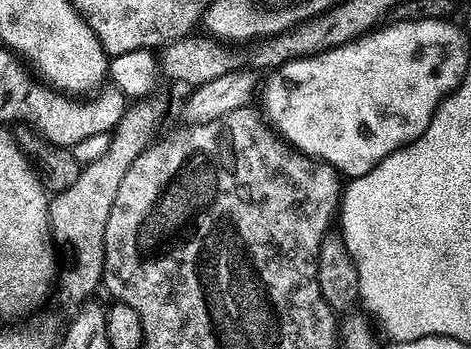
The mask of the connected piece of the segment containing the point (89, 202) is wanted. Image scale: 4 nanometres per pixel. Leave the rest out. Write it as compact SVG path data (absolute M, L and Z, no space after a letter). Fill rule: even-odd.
M142 97L131 102L126 108L124 117L115 125L110 135L110 144L96 161L85 164L79 177L72 185L57 192L50 199L50 233L55 248L70 255L70 272L66 279L70 282L70 291L74 295L90 297L102 283L104 269L104 229L108 225L108 213L112 213L112 201L116 197L116 189L120 189L120 181L124 181L124 173L128 173L128 165L140 157L159 134L158 126L166 115L166 103L162 99Z

